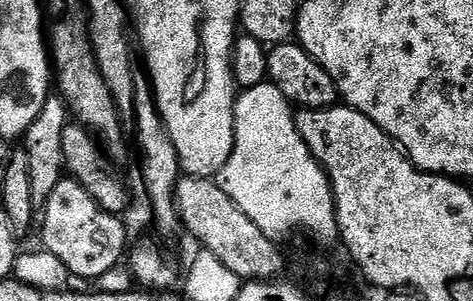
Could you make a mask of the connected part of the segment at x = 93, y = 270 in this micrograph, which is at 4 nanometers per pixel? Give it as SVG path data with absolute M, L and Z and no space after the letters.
M66 176L52 188L52 196L41 207L41 245L46 252L56 256L71 275L96 280L104 277L121 260L122 253L127 253L126 226L122 221L119 215L104 212L78 182Z

